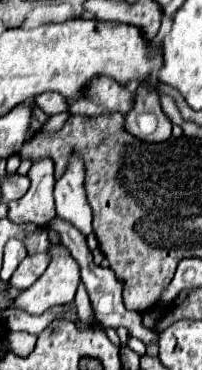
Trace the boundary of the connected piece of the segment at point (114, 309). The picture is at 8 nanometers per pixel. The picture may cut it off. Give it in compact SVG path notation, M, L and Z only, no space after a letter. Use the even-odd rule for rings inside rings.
M60 217L52 219L48 227L56 229L56 231L60 233L64 247L68 247L70 255L72 255L72 257L76 259L76 263L80 265L80 275L82 275L82 281L84 281L84 285L86 285L86 291L88 291L88 297L90 297L90 303L92 303L92 311L94 311L96 323L98 323L100 327L104 327L104 329L106 329L106 327L114 327L114 329L116 329L116 327L122 325L122 327L126 327L134 337L138 337L140 341L144 341L146 345L158 341L158 333L156 333L156 331L150 331L150 329L146 329L146 327L142 325L140 313L128 311L128 309L124 307L124 303L122 303L122 283L116 279L114 271L110 268L98 267L98 265L94 263L92 253L90 253L90 249L88 249L88 245L86 245L86 237L80 235L80 231L76 231L76 227L72 227L72 223L68 223L68 221L60 219Z

